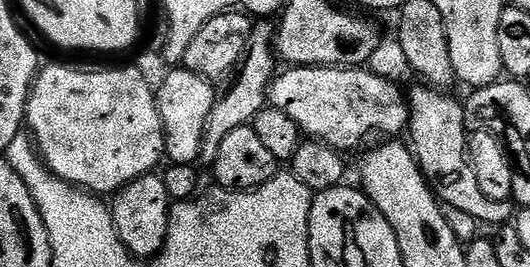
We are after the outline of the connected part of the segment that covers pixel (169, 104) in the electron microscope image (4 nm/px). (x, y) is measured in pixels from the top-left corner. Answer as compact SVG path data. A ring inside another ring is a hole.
M169 69L165 80L156 84L157 108L165 130L165 155L170 164L196 164L200 160L207 117L217 103L218 92L213 91L213 87L214 84L199 73L184 69Z

